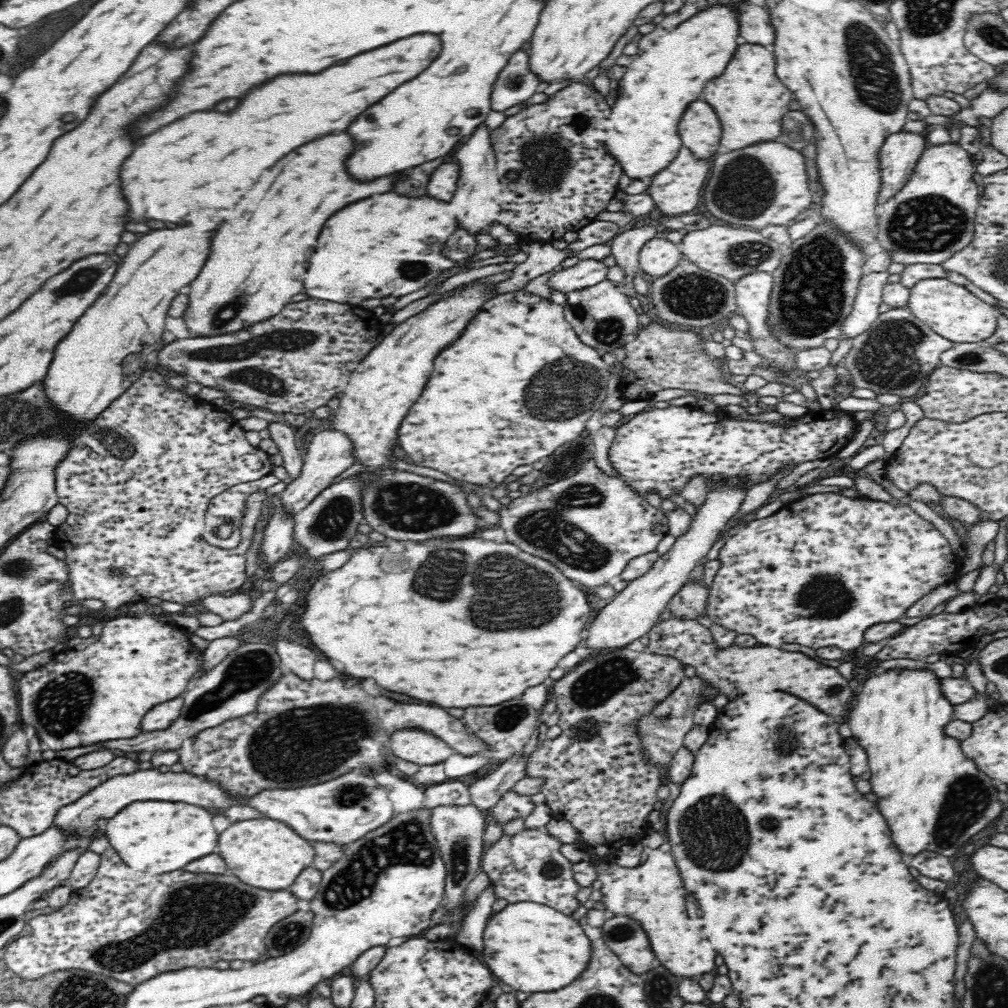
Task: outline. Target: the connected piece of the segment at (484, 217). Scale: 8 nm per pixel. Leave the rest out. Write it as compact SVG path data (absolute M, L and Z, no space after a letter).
M478 126L474 132L465 138L455 149L455 159L459 164L460 174L457 187L449 205L457 218L457 228L468 231L476 238L481 230L496 223L497 216L501 211L499 205L502 200L502 187L496 170L496 157L490 143L488 128Z

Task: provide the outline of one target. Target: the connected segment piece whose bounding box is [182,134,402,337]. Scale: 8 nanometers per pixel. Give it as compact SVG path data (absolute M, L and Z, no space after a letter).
M332 134L318 138L306 146L300 146L294 150L294 154L288 154L282 158L282 162L274 164L266 174L260 176L260 182L254 184L252 190L248 190L242 196L242 202L236 204L232 218L220 226L216 236L210 244L210 256L198 274L198 278L190 284L189 305L182 318L190 332L199 337L219 336L244 330L246 326L254 325L254 322L265 321L266 318L278 314L286 304L290 303L294 294L300 294L302 288L280 288L280 286L302 286L302 274L306 266L310 264L310 258L316 250L320 228L324 222L340 208L368 198L372 194L382 194L392 190L396 184L396 178L400 174L390 174L384 178L374 178L370 182L352 180L346 172L346 156L352 154L352 142L354 138L350 134Z

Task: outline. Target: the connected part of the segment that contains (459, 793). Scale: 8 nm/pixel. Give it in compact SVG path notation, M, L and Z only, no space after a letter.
M459 779L426 786L422 805L415 810L432 810L436 806L468 805L471 802L469 788Z

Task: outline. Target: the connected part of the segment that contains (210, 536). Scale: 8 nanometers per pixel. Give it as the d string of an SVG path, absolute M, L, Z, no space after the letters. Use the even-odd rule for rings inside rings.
M270 473L258 480L240 483L221 492L210 500L206 516L197 532L213 546L222 549L236 548L241 541L241 524L247 509L248 497L256 491L266 490L279 482L280 479ZM224 518L232 520L234 524L233 532L227 538L222 538L217 533Z

